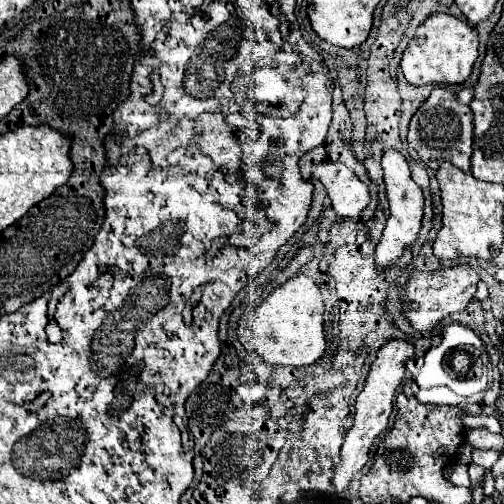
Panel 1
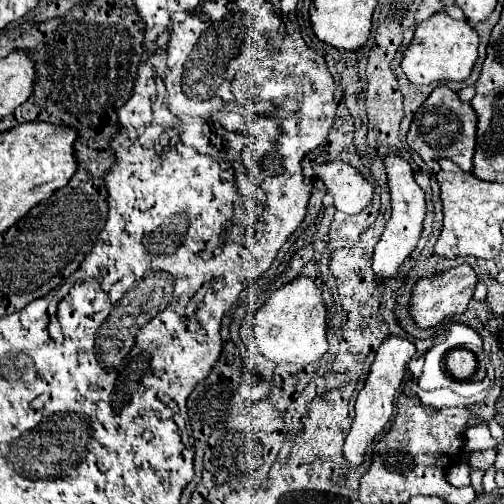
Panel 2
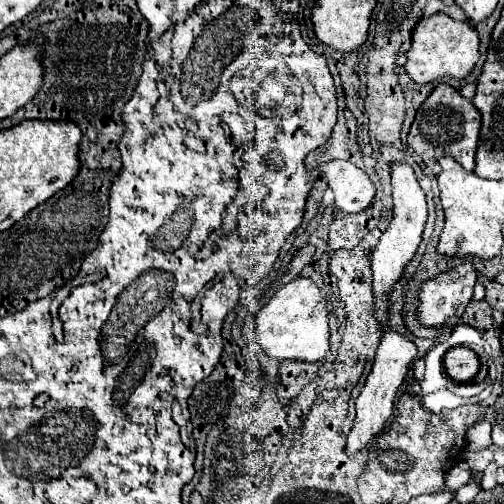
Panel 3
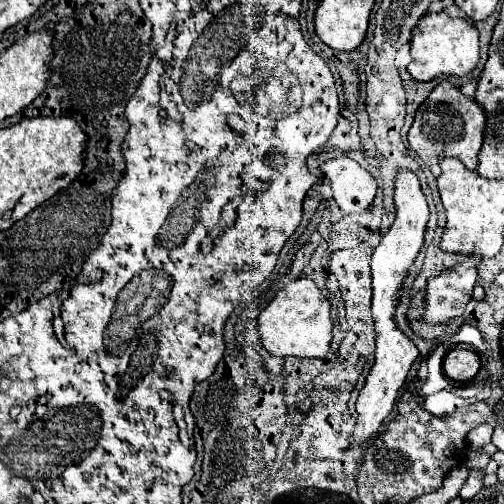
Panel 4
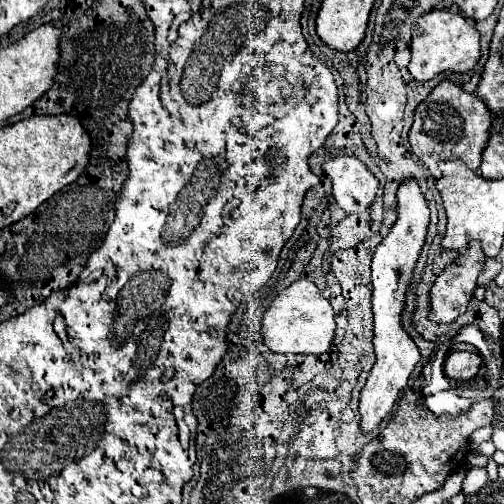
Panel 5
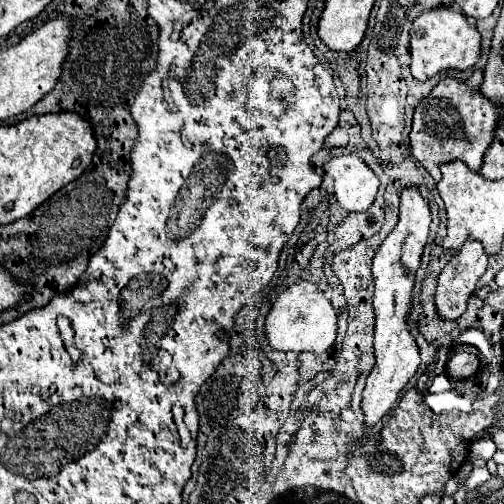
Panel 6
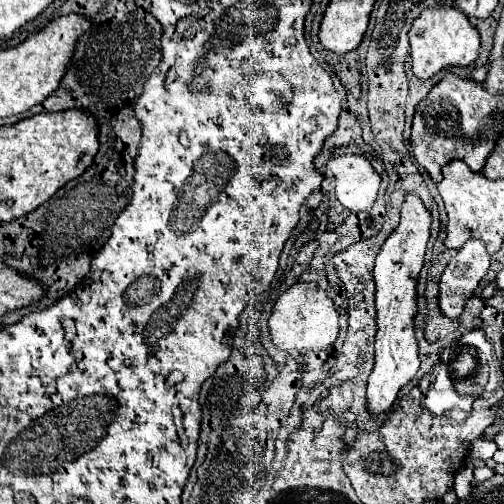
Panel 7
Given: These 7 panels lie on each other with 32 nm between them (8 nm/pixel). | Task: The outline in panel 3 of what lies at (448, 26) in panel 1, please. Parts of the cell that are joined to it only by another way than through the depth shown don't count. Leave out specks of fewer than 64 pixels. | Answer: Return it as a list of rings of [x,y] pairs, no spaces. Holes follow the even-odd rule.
[[[438,12],[418,22],[412,32],[412,44],[406,52],[406,58],[404,70],[416,84],[428,84],[440,78],[462,80],[478,62],[478,32],[468,20],[452,20],[448,14]]]

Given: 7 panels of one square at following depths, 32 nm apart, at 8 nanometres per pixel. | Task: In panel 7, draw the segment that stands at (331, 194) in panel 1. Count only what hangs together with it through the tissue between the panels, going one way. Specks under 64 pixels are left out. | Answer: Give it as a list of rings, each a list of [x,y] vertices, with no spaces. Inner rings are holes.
[[[346,154],[328,160],[326,168],[330,168],[336,178],[336,198],[350,212],[360,212],[372,208],[380,188],[380,176],[374,172],[370,162],[358,154]]]

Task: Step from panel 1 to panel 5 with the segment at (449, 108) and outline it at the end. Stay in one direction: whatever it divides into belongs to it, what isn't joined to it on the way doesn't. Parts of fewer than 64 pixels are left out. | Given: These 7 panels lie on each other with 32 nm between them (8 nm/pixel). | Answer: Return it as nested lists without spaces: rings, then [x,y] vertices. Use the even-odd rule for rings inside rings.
[[[442,80],[430,92],[430,96],[424,102],[420,102],[420,106],[416,108],[414,124],[408,134],[412,152],[422,160],[422,164],[430,170],[430,174],[436,180],[440,178],[438,164],[442,160],[460,158],[470,170],[478,170],[482,150],[486,148],[490,122],[492,114],[476,94],[466,94],[462,86],[450,80]]]

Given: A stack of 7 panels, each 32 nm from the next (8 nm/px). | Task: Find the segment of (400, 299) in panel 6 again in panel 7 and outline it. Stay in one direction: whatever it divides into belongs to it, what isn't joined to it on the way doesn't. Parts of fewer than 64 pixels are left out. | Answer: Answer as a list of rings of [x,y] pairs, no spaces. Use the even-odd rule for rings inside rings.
[[[406,194],[400,208],[400,224],[382,244],[374,260],[374,284],[376,284],[376,364],[368,376],[366,408],[372,418],[388,412],[402,386],[406,386],[420,368],[418,342],[414,336],[416,314],[416,278],[424,264],[424,250],[430,236],[430,212],[416,194]]]

